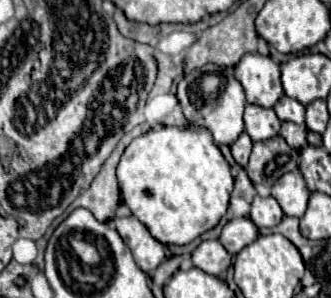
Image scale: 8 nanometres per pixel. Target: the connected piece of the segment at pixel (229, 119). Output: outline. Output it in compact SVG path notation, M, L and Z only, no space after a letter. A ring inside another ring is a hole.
M207 64L203 68L197 68L193 70L191 74L187 74L179 86L177 86L177 98L179 98L179 104L183 108L183 114L185 118L195 124L195 126L205 126L213 132L213 140L217 146L221 144L233 144L239 134L244 131L245 124L243 121L243 113L246 106L246 97L243 86L239 84L239 80L235 80L233 72L231 70L223 70L219 66L213 66L213 64ZM207 76L215 76L219 82L215 88L209 88L209 90L203 90L201 88L201 82L203 78Z

